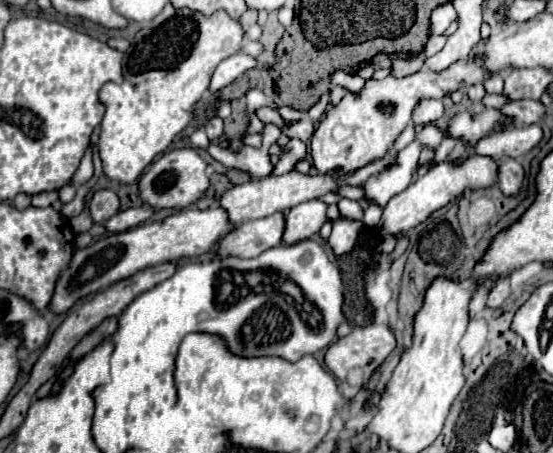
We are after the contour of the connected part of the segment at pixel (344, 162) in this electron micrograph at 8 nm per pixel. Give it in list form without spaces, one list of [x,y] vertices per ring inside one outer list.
[[[469,55],[465,59],[451,63],[443,71],[431,71],[429,67],[423,67],[421,71],[403,79],[389,75],[381,81],[367,81],[365,89],[359,95],[347,93],[343,101],[337,107],[333,107],[325,115],[325,119],[321,119],[315,135],[311,137],[311,157],[317,171],[325,173],[333,167],[353,171],[383,157],[391,149],[399,133],[411,121],[411,113],[419,105],[419,101],[427,97],[443,99],[445,95],[451,95],[457,89],[483,83],[489,77],[491,71],[487,71],[483,55]]]

